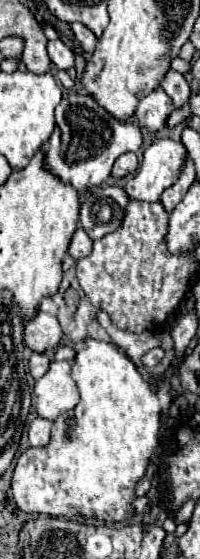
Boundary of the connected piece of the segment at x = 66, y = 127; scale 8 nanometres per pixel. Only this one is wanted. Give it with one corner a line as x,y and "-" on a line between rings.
68,94
56,106
56,128
44,146
44,166
62,182
86,192
108,180
114,160
124,152
136,152
142,146
142,132
136,124
118,122
102,110
88,94

